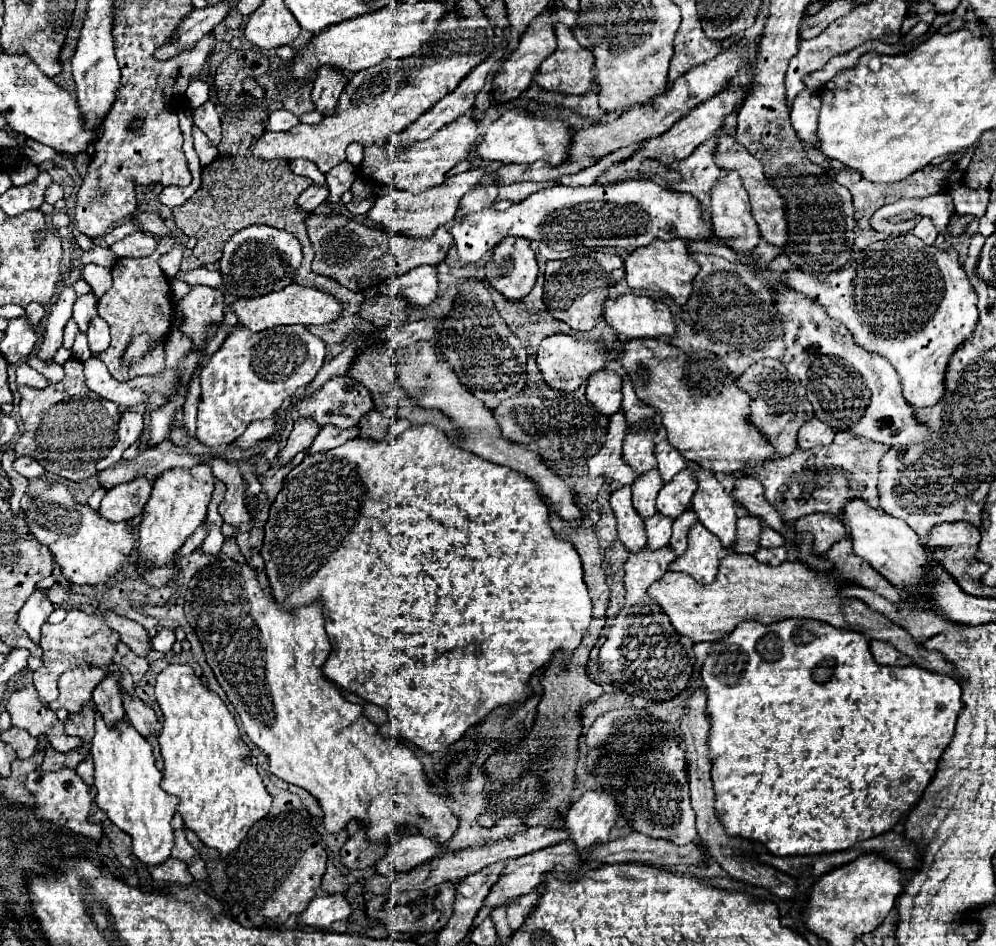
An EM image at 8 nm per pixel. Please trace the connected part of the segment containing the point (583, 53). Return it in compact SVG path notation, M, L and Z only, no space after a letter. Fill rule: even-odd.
M555 23L555 37L557 37L557 47L555 51L539 65L535 81L541 89L545 91L559 91L559 93L569 93L569 95L585 95L591 85L593 85L593 75L595 75L595 57L589 53L589 49L581 47L569 27L563 23Z

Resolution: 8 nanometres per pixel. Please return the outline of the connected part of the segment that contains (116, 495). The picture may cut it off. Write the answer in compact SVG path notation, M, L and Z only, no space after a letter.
M135 477L129 483L109 489L101 501L99 515L107 521L129 521L143 513L143 505L151 495L151 483L145 477Z

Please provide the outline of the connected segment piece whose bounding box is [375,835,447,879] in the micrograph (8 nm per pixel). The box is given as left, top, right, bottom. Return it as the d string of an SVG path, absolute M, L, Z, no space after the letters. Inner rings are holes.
M407 835L399 843L395 843L387 855L375 863L375 871L395 879L399 873L407 873L433 857L441 855L447 847L437 845L437 841L429 841L427 837L417 837L417 835Z

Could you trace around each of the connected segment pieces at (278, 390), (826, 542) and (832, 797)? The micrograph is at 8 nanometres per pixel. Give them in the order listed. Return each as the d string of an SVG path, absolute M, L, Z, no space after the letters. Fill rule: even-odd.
M235 325L225 339L223 347L209 359L207 367L201 373L201 401L197 413L197 439L213 449L223 449L243 435L249 423L259 419L271 419L281 403L295 395L297 389L307 387L319 373L325 359L323 339L309 333L303 325L283 325L253 333L241 325Z
M813 513L795 521L795 531L813 535L813 551L817 555L825 555L829 547L845 535L845 525L839 517L829 513Z
M783 619L769 625L757 621L739 623L733 633L729 633L717 645L713 645L709 657L703 663L701 677L707 687L705 713L711 723L707 745L711 759L711 779L715 789L717 819L725 827L725 833L729 837L759 841L777 857L835 853L849 849L859 841L891 831L899 823L899 819L921 801L927 785L937 773L943 751L953 739L955 723L963 709L961 685L953 677L931 673L917 665L909 667L877 665L873 661L873 655L869 653L869 641L861 633L837 629L817 619Z

